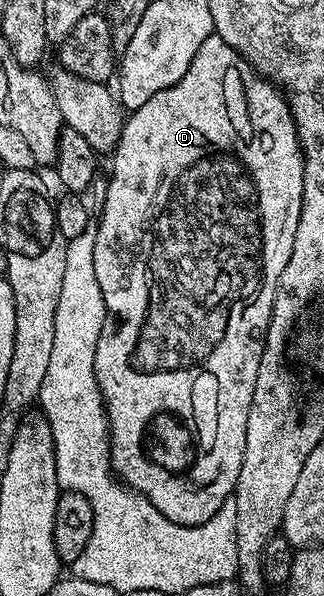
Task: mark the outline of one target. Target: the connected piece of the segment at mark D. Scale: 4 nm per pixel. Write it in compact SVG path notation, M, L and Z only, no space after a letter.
M215 34L206 39L204 46L200 46L200 50L196 50L196 58L192 58L192 66L188 66L188 70L184 70L184 78L180 78L180 82L168 86L168 90L160 90L160 94L148 98L148 102L144 102L144 106L133 109L127 115L120 142L112 153L112 159L114 159L114 165L110 168L110 181L106 184L106 201L102 204L102 217L99 220L97 217L96 226L98 222L98 228L96 227L94 232L96 282L100 282L100 294L104 298L104 306L106 307L106 324L102 327L102 333L96 346L94 369L96 370L96 382L102 391L102 400L106 403L106 416L110 419L110 467L114 469L114 475L126 487L135 488L144 498L148 498L152 502L152 506L156 506L156 510L160 510L160 514L164 514L164 518L177 524L196 526L208 522L208 518L212 518L212 514L216 514L216 510L220 510L220 506L224 506L224 502L233 497L234 487L240 478L240 466L244 462L244 446L248 434L248 410L252 406L252 394L256 390L256 374L260 370L260 358L266 345L266 331L272 314L276 286L280 282L280 274L284 274L284 266L288 266L288 258L292 258L292 242L296 242L296 226L300 226L300 206L304 194L304 157L298 141L298 128L290 113L289 99L269 80L259 76L240 53L232 50L232 46L228 46L228 42L224 42L224 38Z

